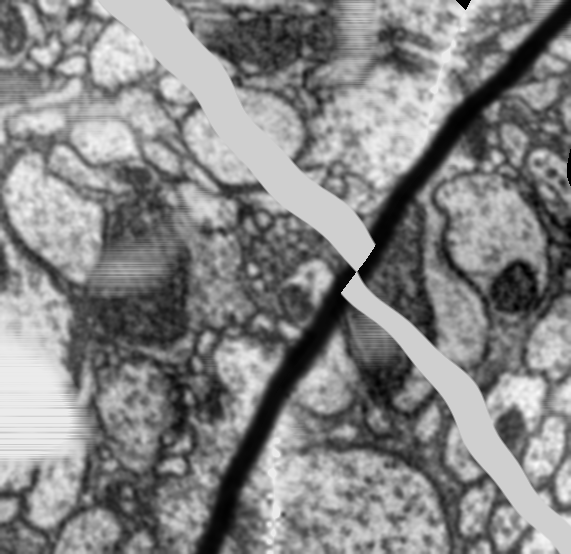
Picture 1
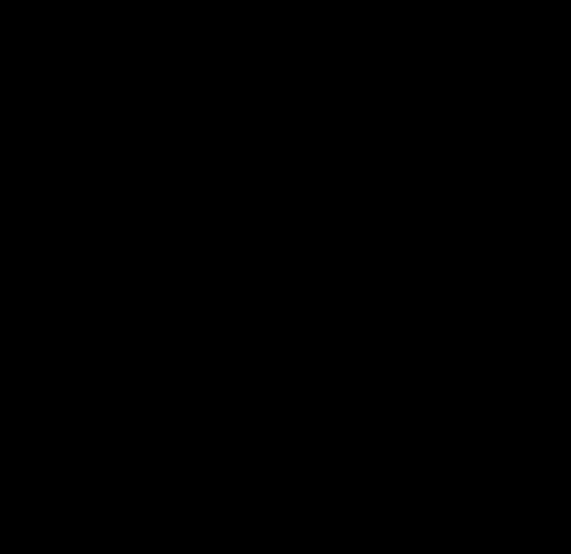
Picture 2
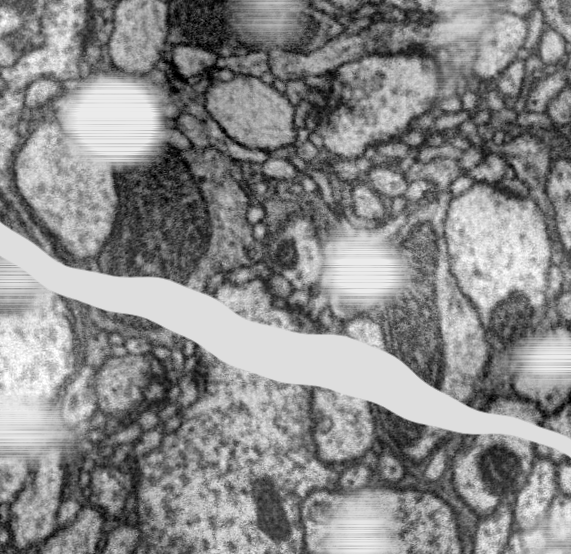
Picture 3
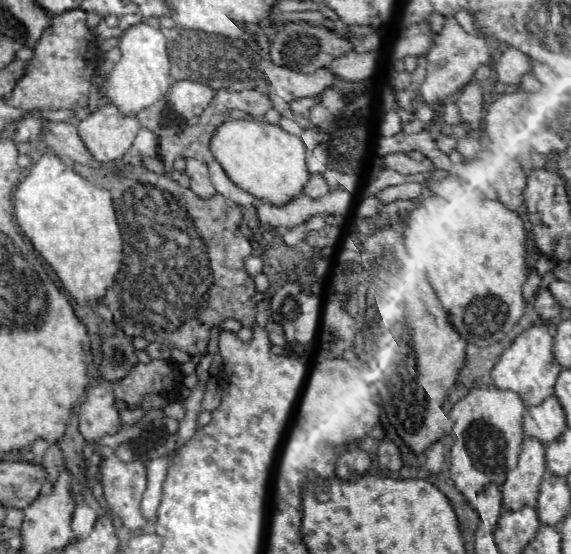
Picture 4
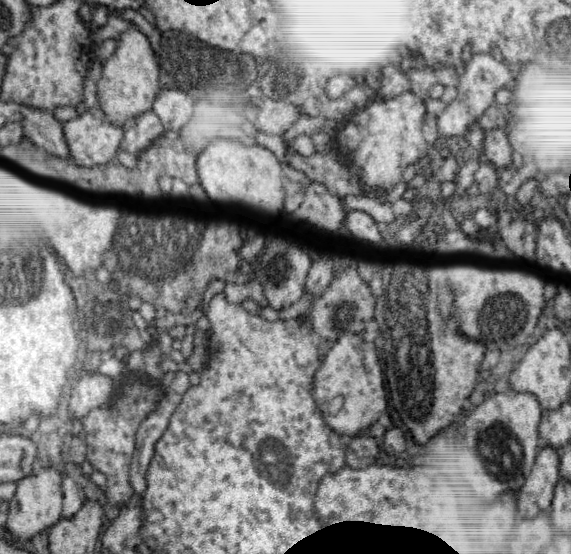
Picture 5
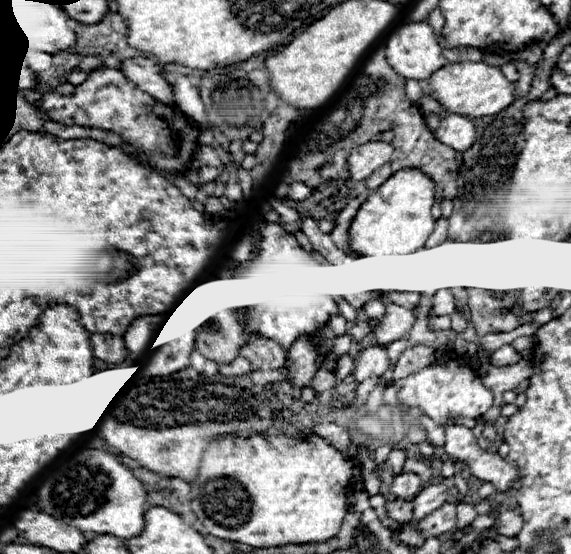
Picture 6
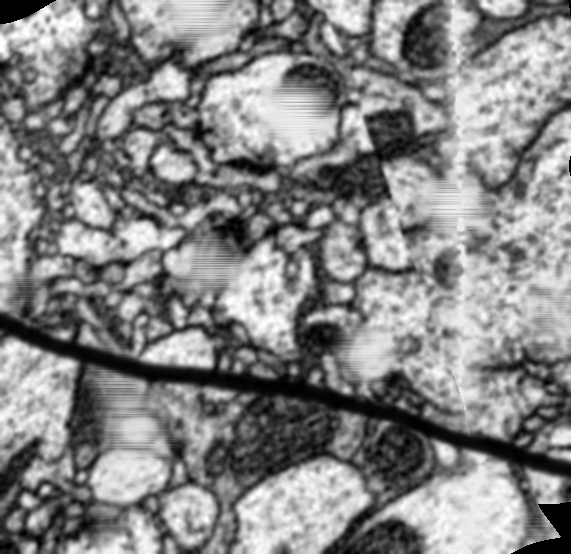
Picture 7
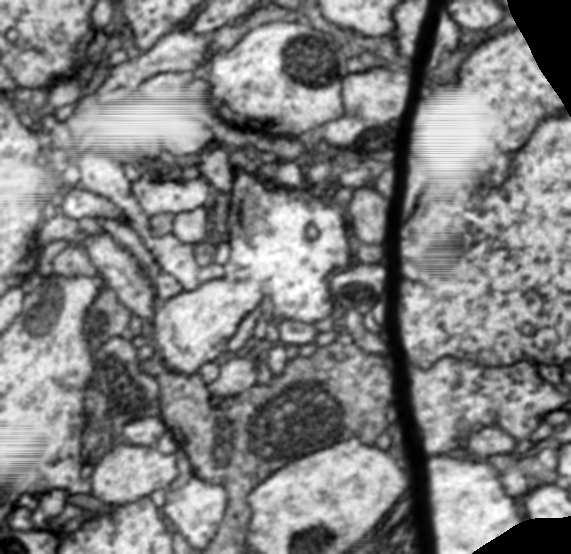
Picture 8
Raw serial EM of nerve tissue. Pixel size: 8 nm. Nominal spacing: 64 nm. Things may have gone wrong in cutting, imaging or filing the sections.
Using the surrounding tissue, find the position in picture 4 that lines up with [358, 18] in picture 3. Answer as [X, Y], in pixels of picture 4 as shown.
[367, 36]

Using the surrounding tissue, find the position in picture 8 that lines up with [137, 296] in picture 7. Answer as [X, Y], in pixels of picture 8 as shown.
[150, 257]

